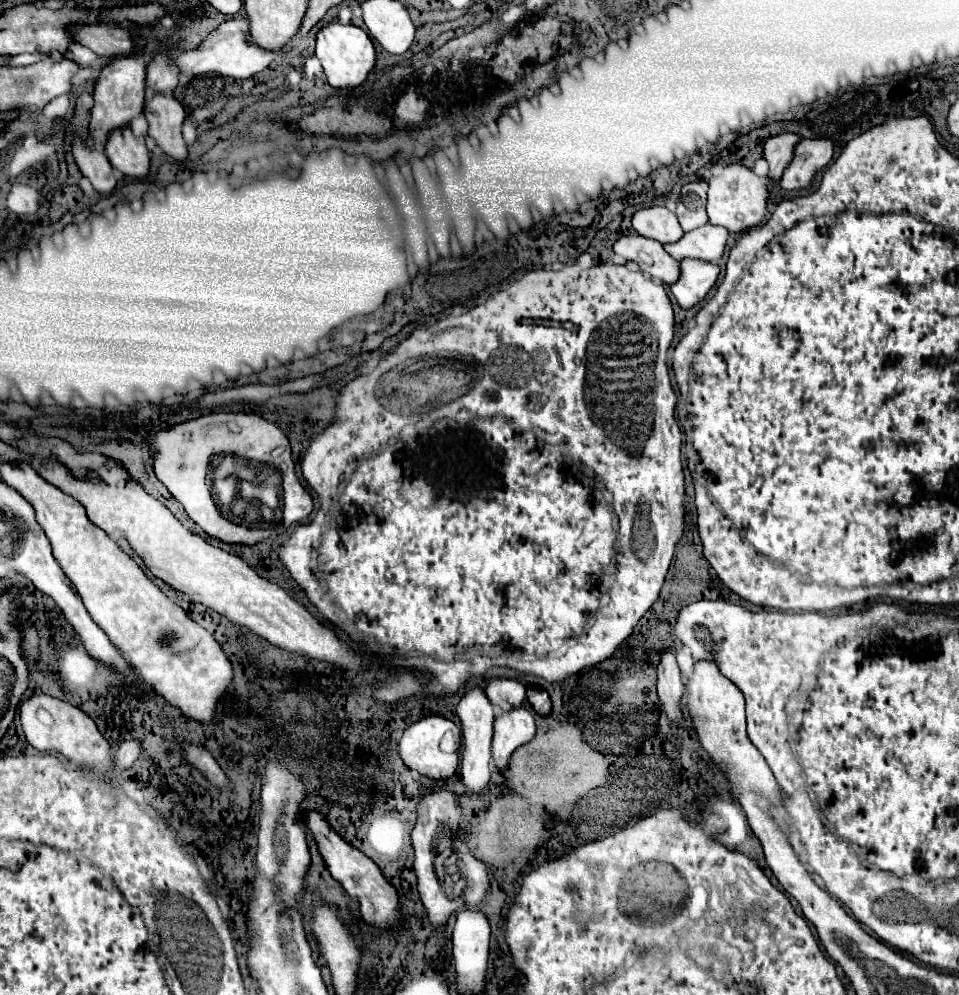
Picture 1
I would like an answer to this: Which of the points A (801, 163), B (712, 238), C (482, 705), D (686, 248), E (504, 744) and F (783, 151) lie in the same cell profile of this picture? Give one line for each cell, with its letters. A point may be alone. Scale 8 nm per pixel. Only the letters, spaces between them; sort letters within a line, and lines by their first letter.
A
B D
C
E
F

